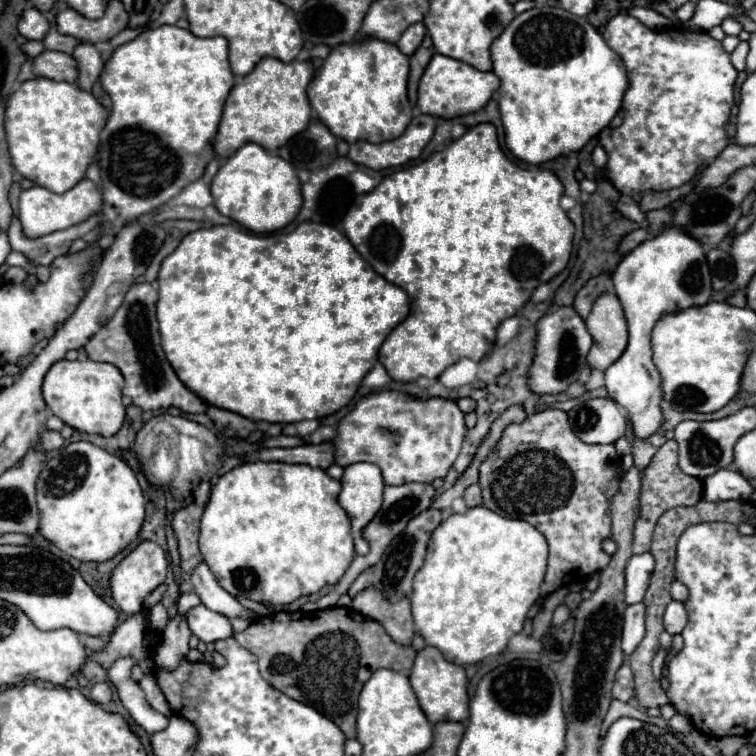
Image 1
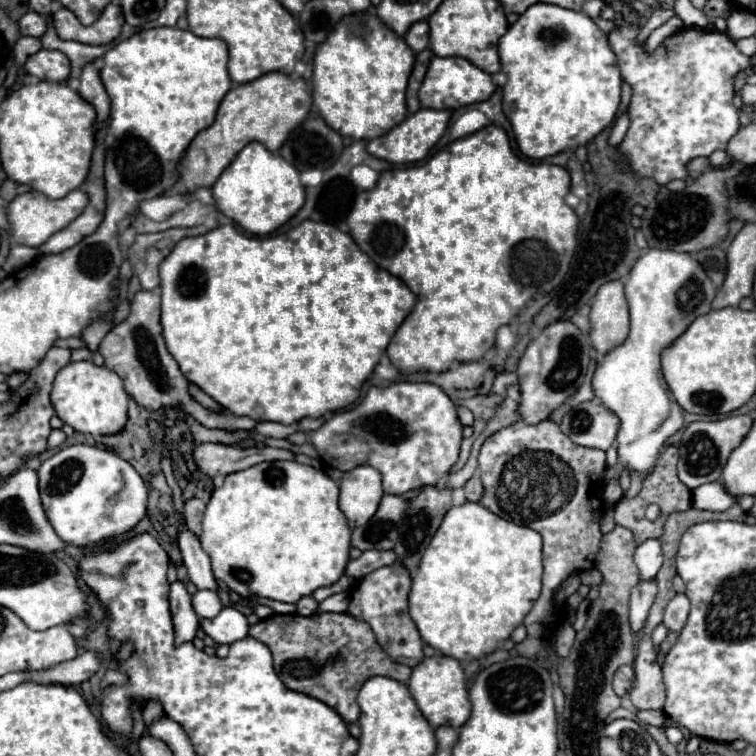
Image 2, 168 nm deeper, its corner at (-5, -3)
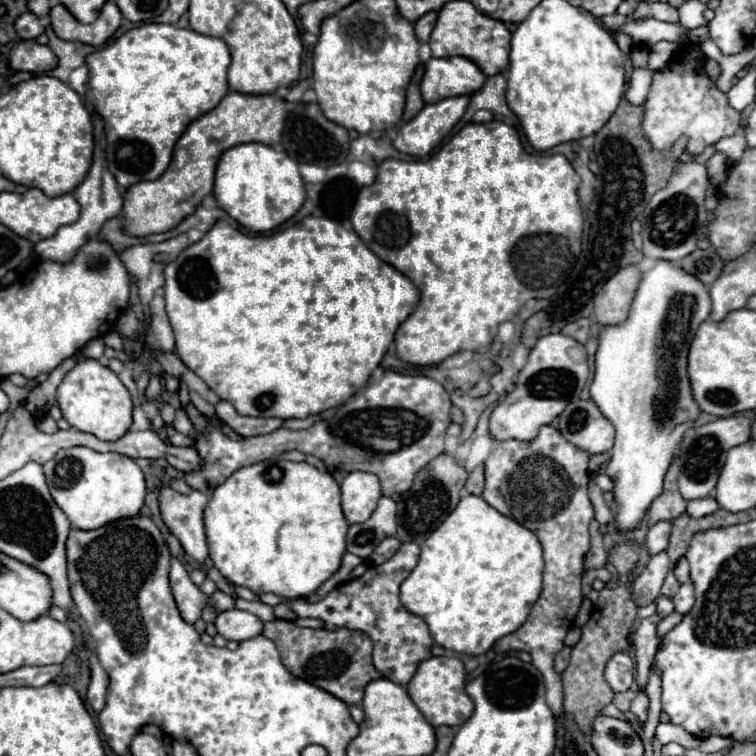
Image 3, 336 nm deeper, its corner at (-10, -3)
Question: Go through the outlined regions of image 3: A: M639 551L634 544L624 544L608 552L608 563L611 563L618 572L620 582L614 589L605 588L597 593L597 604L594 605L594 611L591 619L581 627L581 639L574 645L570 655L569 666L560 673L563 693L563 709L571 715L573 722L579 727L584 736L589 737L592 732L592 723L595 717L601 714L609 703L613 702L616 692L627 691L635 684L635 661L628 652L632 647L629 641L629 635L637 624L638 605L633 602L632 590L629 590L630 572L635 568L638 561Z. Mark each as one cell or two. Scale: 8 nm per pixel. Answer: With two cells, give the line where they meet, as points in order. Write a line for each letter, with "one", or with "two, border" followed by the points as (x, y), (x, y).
A: two, border (627, 652), (615, 652), (606, 661), (604, 666), (604, 679), (615, 692)

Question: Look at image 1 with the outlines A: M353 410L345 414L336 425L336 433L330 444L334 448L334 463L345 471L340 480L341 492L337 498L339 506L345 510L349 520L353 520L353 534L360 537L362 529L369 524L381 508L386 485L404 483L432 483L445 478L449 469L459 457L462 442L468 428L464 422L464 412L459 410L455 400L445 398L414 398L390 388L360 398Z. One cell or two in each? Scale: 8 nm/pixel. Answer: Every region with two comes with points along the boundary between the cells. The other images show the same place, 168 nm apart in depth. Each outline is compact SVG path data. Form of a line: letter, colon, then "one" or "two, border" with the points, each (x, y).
A: two, border (344, 468), (350, 463), (357, 461), (370, 461), (380, 470), (385, 485)

